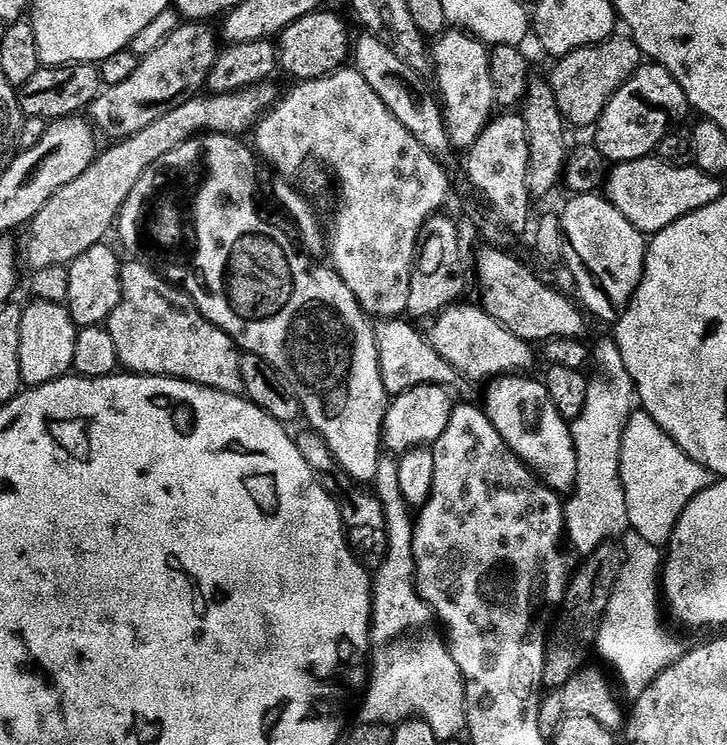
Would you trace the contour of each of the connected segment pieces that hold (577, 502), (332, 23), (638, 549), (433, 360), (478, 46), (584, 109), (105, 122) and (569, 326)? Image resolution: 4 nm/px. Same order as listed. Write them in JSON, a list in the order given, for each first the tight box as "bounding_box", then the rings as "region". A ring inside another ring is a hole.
[{"bounding_box":[564,339,637,557],"region":[[[615,339],[598,341],[590,356],[600,367],[600,376],[591,377],[586,410],[582,410],[577,420],[570,424],[577,450],[578,472],[576,487],[564,504],[566,540],[580,551],[581,557],[588,556],[598,545],[615,541],[629,531],[626,494],[620,477],[620,455],[626,422],[633,414],[637,399],[636,388],[622,362],[622,350],[618,350]]]},{"bounding_box":[278,10,354,82],"region":[[[329,10],[311,12],[306,18],[298,18],[298,22],[290,22],[278,37],[278,68],[282,73],[293,76],[293,81],[303,82],[317,80],[337,72],[345,67],[350,60],[350,49],[354,40],[348,37],[348,28],[340,16]]]},{"bounding_box":[595,531,685,701],"region":[[[629,531],[622,540],[626,549],[622,572],[615,583],[614,593],[610,596],[610,603],[603,615],[602,626],[599,627],[598,638],[596,639],[595,653],[618,674],[620,684],[624,692],[629,696],[629,701],[636,701],[657,678],[670,666],[674,666],[684,657],[685,645],[680,645],[680,640],[664,628],[664,616],[662,611],[662,552],[659,547],[646,538],[642,538],[637,532]]]},{"bounding_box":[375,318,457,397],"region":[[[404,318],[380,320],[375,325],[382,382],[389,397],[398,397],[406,390],[414,390],[414,386],[423,384],[452,386],[452,383],[457,383],[454,366],[450,366],[450,362],[446,362],[446,358],[442,358],[438,350],[434,350],[431,339],[425,333],[423,336],[415,327],[419,328]]]},{"bounding_box":[430,30,498,150],"region":[[[463,30],[445,31],[435,37],[434,43],[430,59],[436,76],[435,91],[442,105],[444,123],[448,125],[448,137],[453,149],[467,150],[484,133],[484,127],[493,120],[498,108],[494,82],[490,78],[490,48]]]},{"bounding_box":[550,34,642,129],"region":[[[614,34],[609,40],[590,48],[574,50],[553,63],[556,65],[552,68],[550,83],[565,125],[589,129],[599,125],[610,98],[614,98],[621,86],[640,69],[642,53],[639,46],[631,35],[620,35]]]},{"bounding_box":[86,22,222,141],"region":[[[208,22],[181,23],[180,28],[158,46],[158,50],[141,59],[138,70],[134,70],[126,82],[105,87],[86,110],[93,129],[103,139],[105,136],[105,141],[125,140],[138,134],[138,130],[146,130],[150,122],[158,122],[162,114],[170,114],[170,110],[197,95],[207,85],[210,70],[222,51],[217,29],[215,32],[212,26]]]},{"bounding_box":[476,248,588,342],"region":[[[498,248],[482,249],[476,260],[476,280],[480,283],[479,307],[507,328],[510,334],[529,342],[547,342],[558,338],[578,340],[585,335],[583,332],[588,324],[577,301],[567,300],[558,289],[543,284],[522,261],[515,260],[510,253]]]}]

